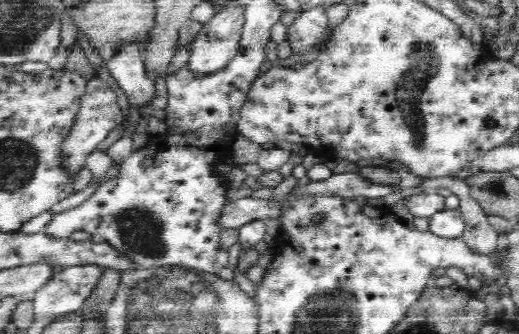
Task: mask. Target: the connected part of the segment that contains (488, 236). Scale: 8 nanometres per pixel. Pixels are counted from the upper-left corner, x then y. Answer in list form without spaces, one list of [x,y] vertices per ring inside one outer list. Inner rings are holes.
[[[449,175],[429,178],[429,187],[448,187],[460,199],[460,208],[465,225],[461,236],[469,249],[481,257],[489,257],[498,248],[497,233],[487,222],[482,207],[468,193],[468,187],[458,178],[449,179]]]

